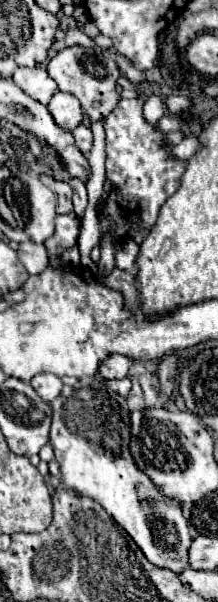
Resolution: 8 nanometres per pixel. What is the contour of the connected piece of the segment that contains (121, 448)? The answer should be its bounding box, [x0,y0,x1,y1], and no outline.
[50,381,190,573]

